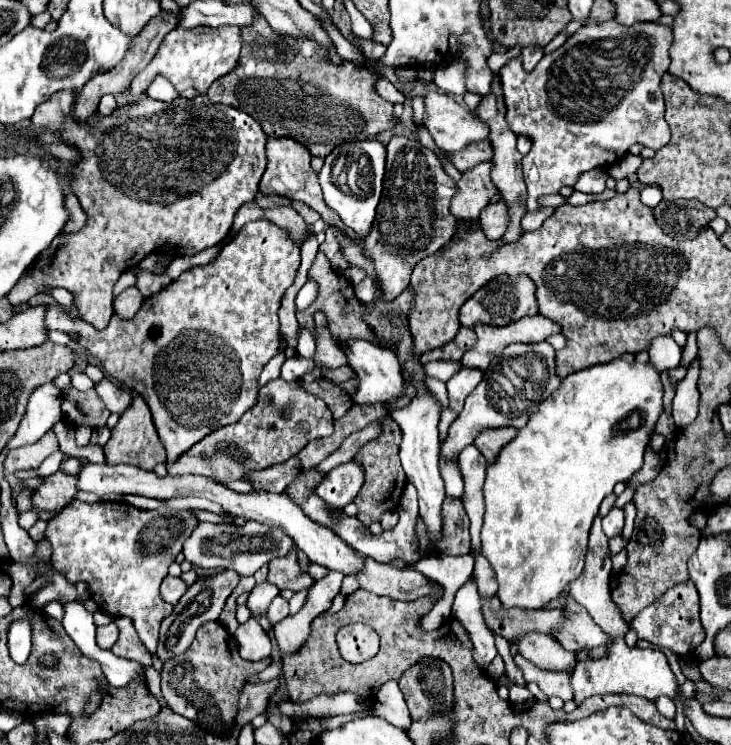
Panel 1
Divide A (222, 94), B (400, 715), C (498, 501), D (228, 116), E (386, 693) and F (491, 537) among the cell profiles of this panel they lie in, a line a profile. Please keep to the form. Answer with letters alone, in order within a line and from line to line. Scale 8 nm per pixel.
A
B E
C F
D

